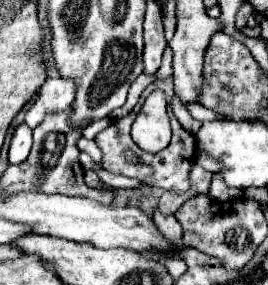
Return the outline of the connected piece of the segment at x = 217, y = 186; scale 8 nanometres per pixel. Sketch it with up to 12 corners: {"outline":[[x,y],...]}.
{"outline":[[213,176],[209,196],[215,200],[233,200],[243,190],[231,188]]}

